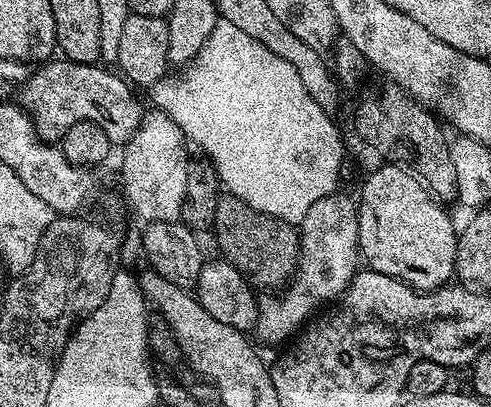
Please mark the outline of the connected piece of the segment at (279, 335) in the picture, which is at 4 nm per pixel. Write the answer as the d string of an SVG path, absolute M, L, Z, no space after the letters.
M333 194L314 202L314 206L308 208L303 220L299 221L300 263L296 275L279 294L265 295L268 297L265 300L263 297L259 301L260 313L254 329L257 341L260 339L268 344L283 345L309 321L313 313L322 306L319 304L326 300L335 301L342 296L356 275L358 271L356 260L358 264L360 251L358 204L353 197L351 200L348 196L340 195Z

